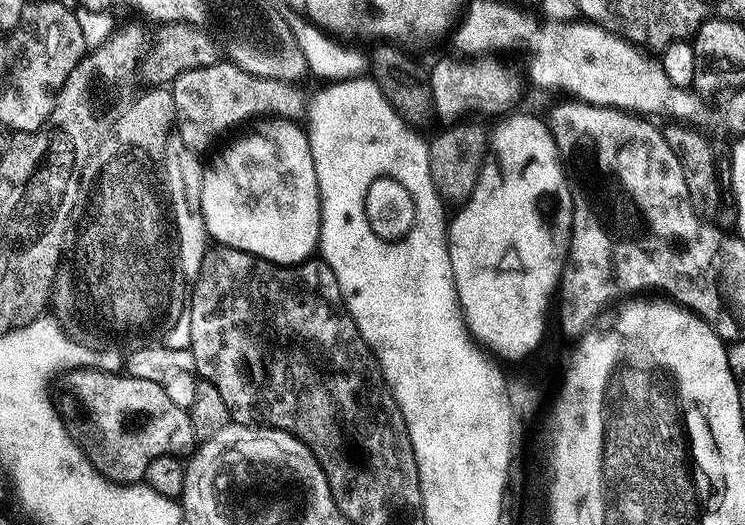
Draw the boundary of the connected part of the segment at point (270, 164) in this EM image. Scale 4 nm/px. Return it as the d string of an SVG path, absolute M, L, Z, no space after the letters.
M268 118L263 121L257 132L248 132L245 136L237 138L233 144L228 144L212 161L208 164L208 169L204 172L204 177L200 180L200 212L199 219L202 221L203 229L209 237L213 236L217 245L225 248L237 248L243 252L248 252L251 256L259 256L261 260L268 260L272 264L281 266L295 266L305 263L308 256L313 255L317 247L317 223L318 223L318 201L316 194L316 180L312 155L308 150L308 138L305 129L299 123L292 123L286 119Z

